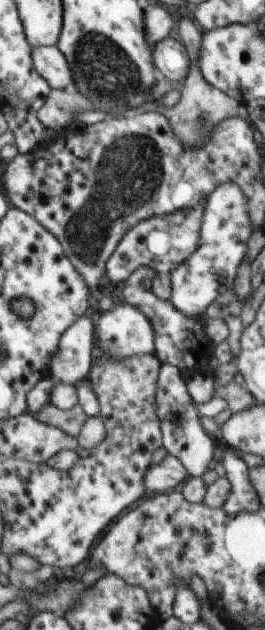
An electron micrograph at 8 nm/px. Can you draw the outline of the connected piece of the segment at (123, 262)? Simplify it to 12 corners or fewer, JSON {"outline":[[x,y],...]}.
{"outline":[[199,205],[125,231],[105,264],[114,284],[140,267],[172,298],[172,272],[199,247]]}

